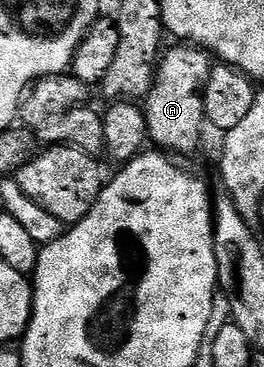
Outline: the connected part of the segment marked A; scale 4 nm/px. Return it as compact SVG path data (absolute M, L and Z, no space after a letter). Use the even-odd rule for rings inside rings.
M176 44L173 50L165 49L158 63L156 77L152 84L142 109L146 116L148 125L148 136L151 145L167 152L169 155L192 154L200 146L200 133L206 130L206 119L204 117L204 93L206 84L210 84L210 72L214 65L213 55L200 47L191 44Z

